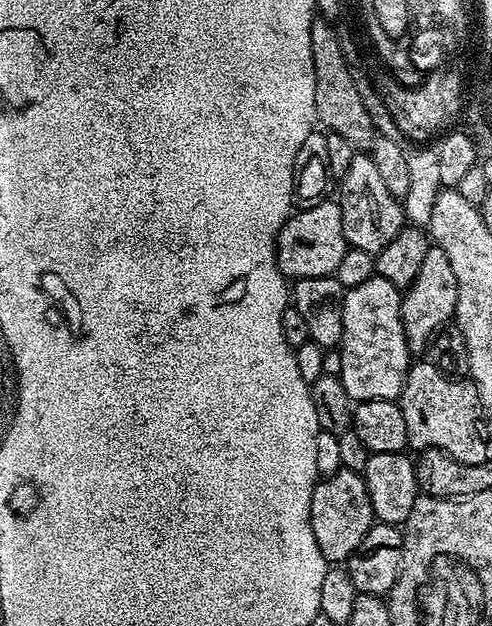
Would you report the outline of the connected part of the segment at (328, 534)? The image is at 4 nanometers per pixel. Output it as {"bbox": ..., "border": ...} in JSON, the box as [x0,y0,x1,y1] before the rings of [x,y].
{"bbox":[311,471,375,565],"border":[[[335,471],[332,475],[320,478],[313,489],[311,498],[311,524],[317,549],[326,557],[328,564],[343,565],[361,545],[361,537],[369,533],[375,514],[369,501],[367,486],[358,471]]]}

